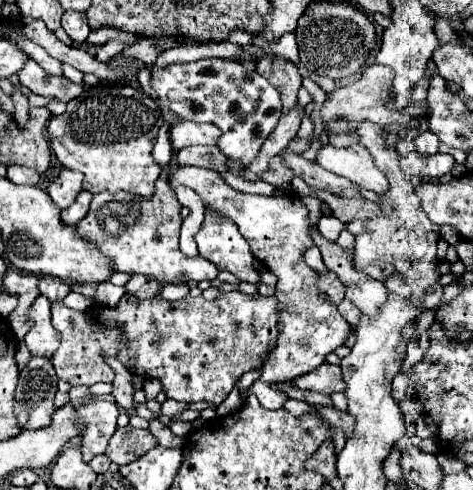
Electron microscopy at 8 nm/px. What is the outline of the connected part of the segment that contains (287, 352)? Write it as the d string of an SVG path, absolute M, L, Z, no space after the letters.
M180 167L170 177L170 187L178 189L178 185L190 187L196 191L206 209L232 219L242 237L248 241L256 259L266 263L266 267L278 277L276 297L280 311L280 337L276 349L268 355L260 379L270 383L292 381L298 375L310 373L326 361L326 355L336 351L346 343L350 335L348 321L338 313L336 305L318 295L318 273L306 265L304 253L314 247L312 241L312 225L308 217L306 205L294 193L278 193L278 195L250 195L238 193L224 183L224 179L212 169L200 167Z

